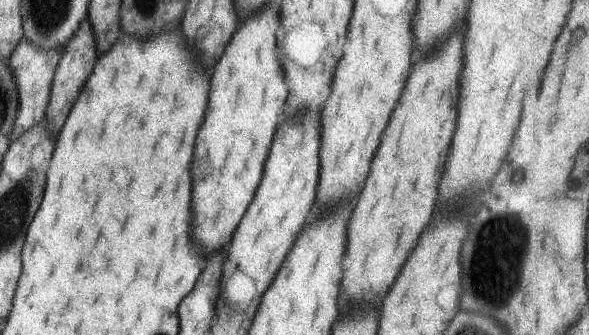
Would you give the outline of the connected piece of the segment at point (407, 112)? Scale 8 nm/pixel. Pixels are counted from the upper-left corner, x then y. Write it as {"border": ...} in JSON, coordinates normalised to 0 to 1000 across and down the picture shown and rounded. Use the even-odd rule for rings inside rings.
{"border":[[[786,90],[772,96],[752,143],[711,179],[664,334],[630,507],[589,663],[587,731],[577,776],[576,931],[640,896],[671,842],[688,764],[705,734],[718,675],[732,651],[742,591],[742,543],[752,513],[759,430],[772,382],[779,287],[779,191],[786,167]]]}

